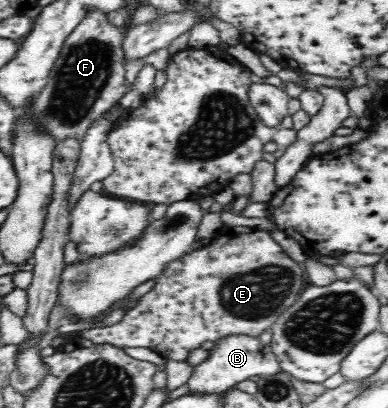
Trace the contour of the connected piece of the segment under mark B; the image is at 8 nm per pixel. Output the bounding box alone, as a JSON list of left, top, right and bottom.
[188,335,282,392]

